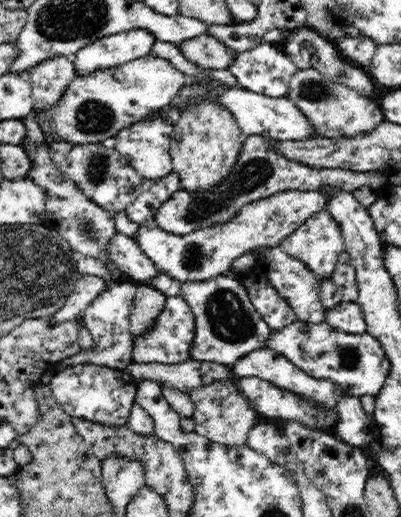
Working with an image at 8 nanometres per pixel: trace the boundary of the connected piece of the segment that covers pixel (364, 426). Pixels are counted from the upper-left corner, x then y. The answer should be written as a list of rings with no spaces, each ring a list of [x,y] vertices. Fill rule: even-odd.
[[[342,397],[335,410],[338,414],[335,436],[338,439],[357,448],[372,441],[375,434],[373,419],[362,408],[359,397]]]

